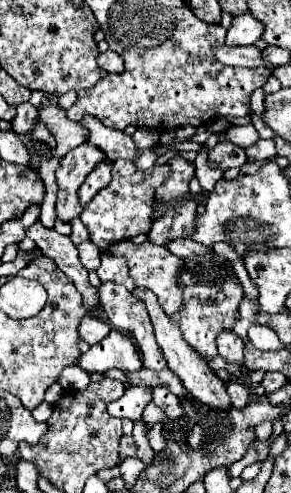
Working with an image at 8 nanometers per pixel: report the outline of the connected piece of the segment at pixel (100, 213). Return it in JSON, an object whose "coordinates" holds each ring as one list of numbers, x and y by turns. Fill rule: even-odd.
{"coordinates":[[126,159,116,161,110,185,102,189,98,195,94,195,94,199,86,205,80,217,86,229,90,231,90,241,100,251,106,251,110,245,118,241,132,239,140,233,150,231,150,225,154,221,154,213,152,213,154,191,162,185,162,181,166,181,166,173,168,173,166,165,150,169,150,171,140,171,136,169,134,161,126,161]]}

